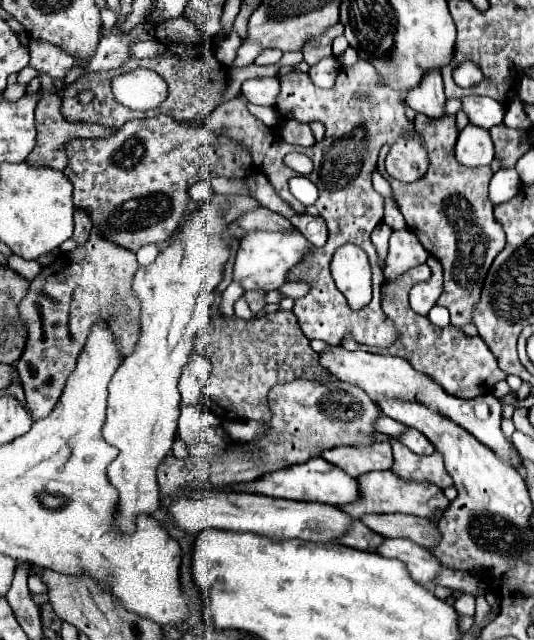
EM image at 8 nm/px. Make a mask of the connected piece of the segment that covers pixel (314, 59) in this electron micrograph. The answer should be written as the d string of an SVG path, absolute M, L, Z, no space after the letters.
M339 22L339 24L335 24L335 26L329 26L323 34L319 34L319 36L311 38L309 42L305 42L303 48L301 48L303 60L305 60L309 66L313 66L313 64L317 64L321 58L331 56L331 42L333 42L333 38L337 38L337 36L341 36L341 34L343 34L343 24Z

